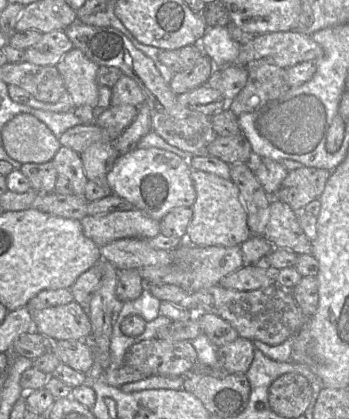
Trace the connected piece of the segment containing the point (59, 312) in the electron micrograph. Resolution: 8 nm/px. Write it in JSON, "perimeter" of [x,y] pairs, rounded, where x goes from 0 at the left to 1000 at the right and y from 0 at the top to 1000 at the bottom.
{"perimeter":[[[215,718],[92,745],[97,788],[149,811],[252,811],[261,768]]]}

